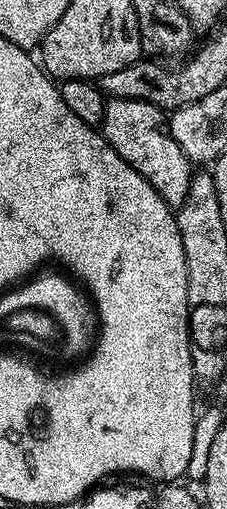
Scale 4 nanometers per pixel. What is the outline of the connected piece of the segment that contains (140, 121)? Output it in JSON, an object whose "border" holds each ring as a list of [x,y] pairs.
{"border":[[[110,96],[105,102],[105,110],[99,132],[105,143],[111,146],[143,179],[155,187],[155,191],[171,207],[180,207],[187,193],[191,176],[191,162],[169,133],[167,117],[150,101],[140,101],[135,97]]]}

